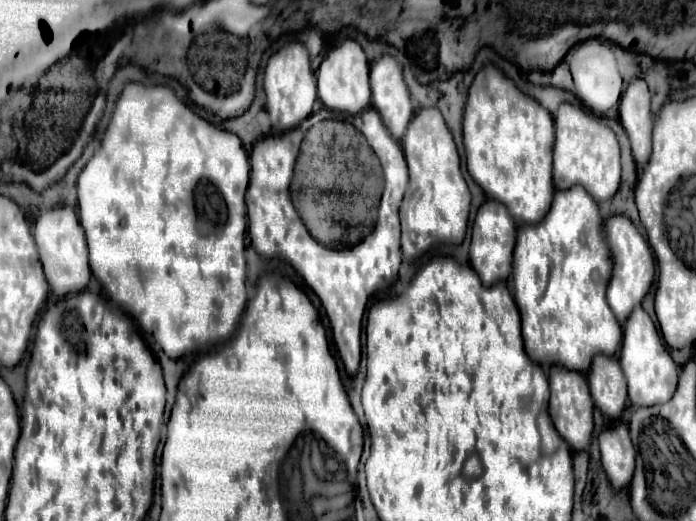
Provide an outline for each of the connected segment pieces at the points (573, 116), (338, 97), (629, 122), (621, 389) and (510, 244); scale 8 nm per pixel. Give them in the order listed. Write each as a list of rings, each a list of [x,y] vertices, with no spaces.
[[[570,103],[560,105],[554,123],[554,185],[558,185],[558,189],[582,185],[598,203],[612,199],[620,185],[620,147],[614,131],[608,125],[600,123],[594,115]]]
[[[346,39],[342,45],[334,47],[324,57],[324,61],[318,69],[318,97],[324,103],[324,107],[328,107],[332,111],[350,113],[350,115],[362,113],[370,105],[368,73],[370,73],[368,59],[366,59],[362,47],[356,41]]]
[[[642,79],[630,81],[628,89],[620,99],[620,123],[630,137],[632,155],[638,165],[650,159],[652,147],[652,111],[650,111],[650,91]]]
[[[598,355],[586,375],[594,405],[608,419],[620,419],[626,403],[626,379],[616,357]]]
[[[488,199],[482,203],[482,207],[476,213],[474,225],[472,225],[472,243],[470,243],[470,263],[474,271],[478,271],[482,283],[494,285],[498,281],[506,281],[512,271],[512,253],[514,253],[514,239],[516,239],[516,227],[510,219],[506,207],[502,203]]]

